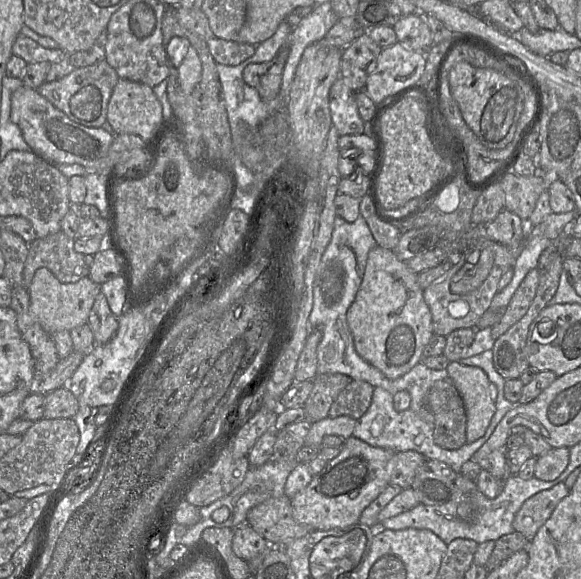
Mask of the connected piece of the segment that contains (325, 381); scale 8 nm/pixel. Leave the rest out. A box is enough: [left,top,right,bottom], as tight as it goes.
[303,373,351,424]

